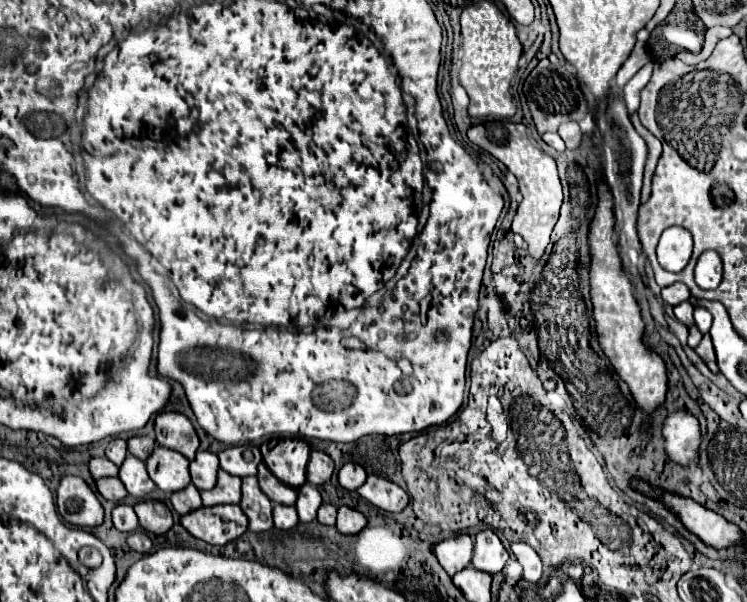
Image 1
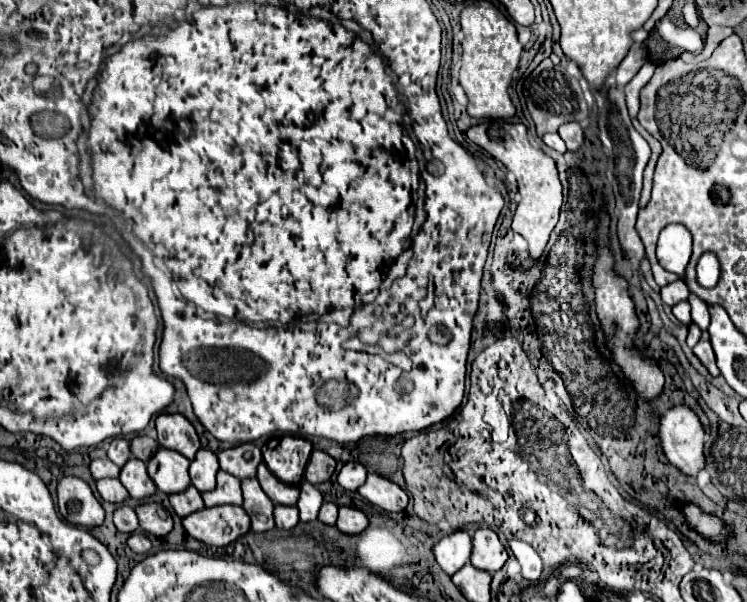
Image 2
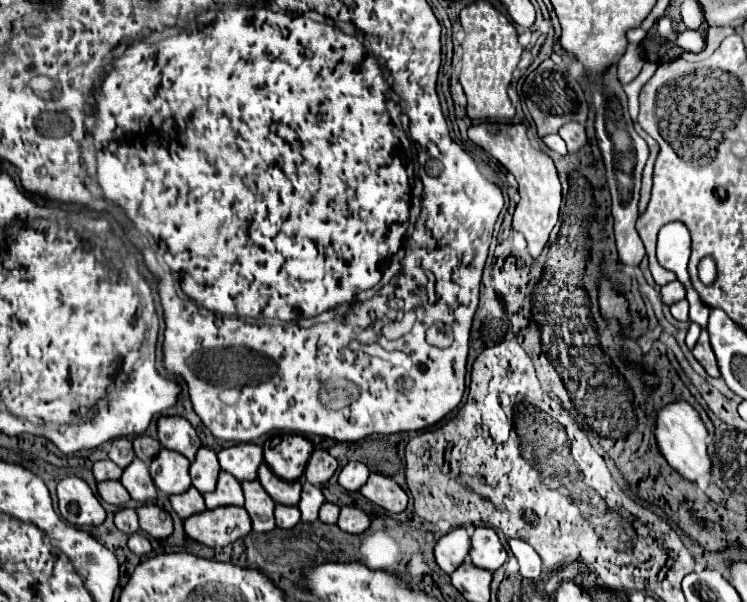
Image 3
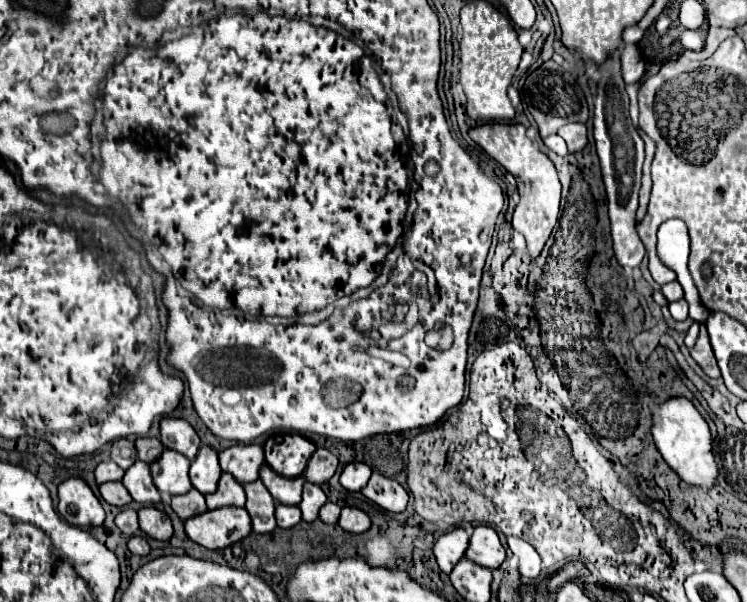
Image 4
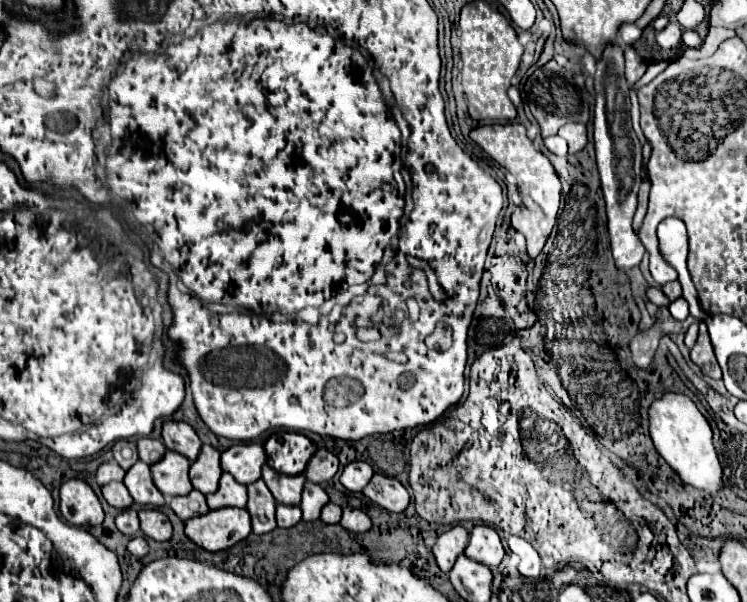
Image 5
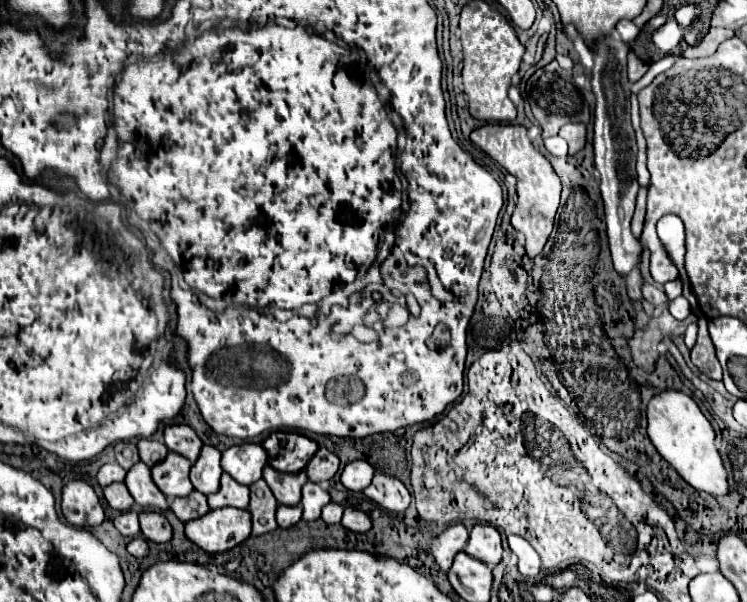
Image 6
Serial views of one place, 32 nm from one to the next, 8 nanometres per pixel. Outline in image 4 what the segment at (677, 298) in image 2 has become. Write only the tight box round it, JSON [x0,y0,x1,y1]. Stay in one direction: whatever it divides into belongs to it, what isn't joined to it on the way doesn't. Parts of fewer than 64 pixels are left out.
[662,282,684,302]

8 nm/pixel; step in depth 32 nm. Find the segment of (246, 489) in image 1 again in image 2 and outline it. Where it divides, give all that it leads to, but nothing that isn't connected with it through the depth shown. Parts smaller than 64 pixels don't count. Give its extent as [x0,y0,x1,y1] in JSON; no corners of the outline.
[242,478,274,532]

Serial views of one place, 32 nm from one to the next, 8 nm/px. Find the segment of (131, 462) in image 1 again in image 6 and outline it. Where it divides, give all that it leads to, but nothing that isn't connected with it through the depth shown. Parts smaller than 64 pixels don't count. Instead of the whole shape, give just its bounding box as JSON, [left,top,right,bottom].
[124,462,168,510]

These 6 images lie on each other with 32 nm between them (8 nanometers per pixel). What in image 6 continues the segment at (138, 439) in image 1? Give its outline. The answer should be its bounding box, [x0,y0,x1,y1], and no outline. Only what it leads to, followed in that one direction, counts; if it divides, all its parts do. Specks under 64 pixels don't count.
[138,438,168,466]

